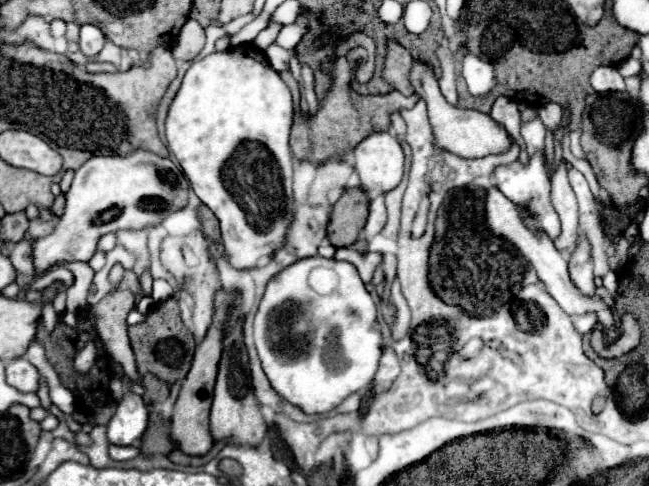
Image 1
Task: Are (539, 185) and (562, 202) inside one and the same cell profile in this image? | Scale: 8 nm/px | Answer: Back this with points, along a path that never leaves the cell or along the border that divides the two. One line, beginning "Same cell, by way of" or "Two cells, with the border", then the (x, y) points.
Two cells, with the border (551, 172), (550, 183), (552, 186), (550, 197), (553, 208), (559, 215), (561, 227), (560, 236), (554, 241)

